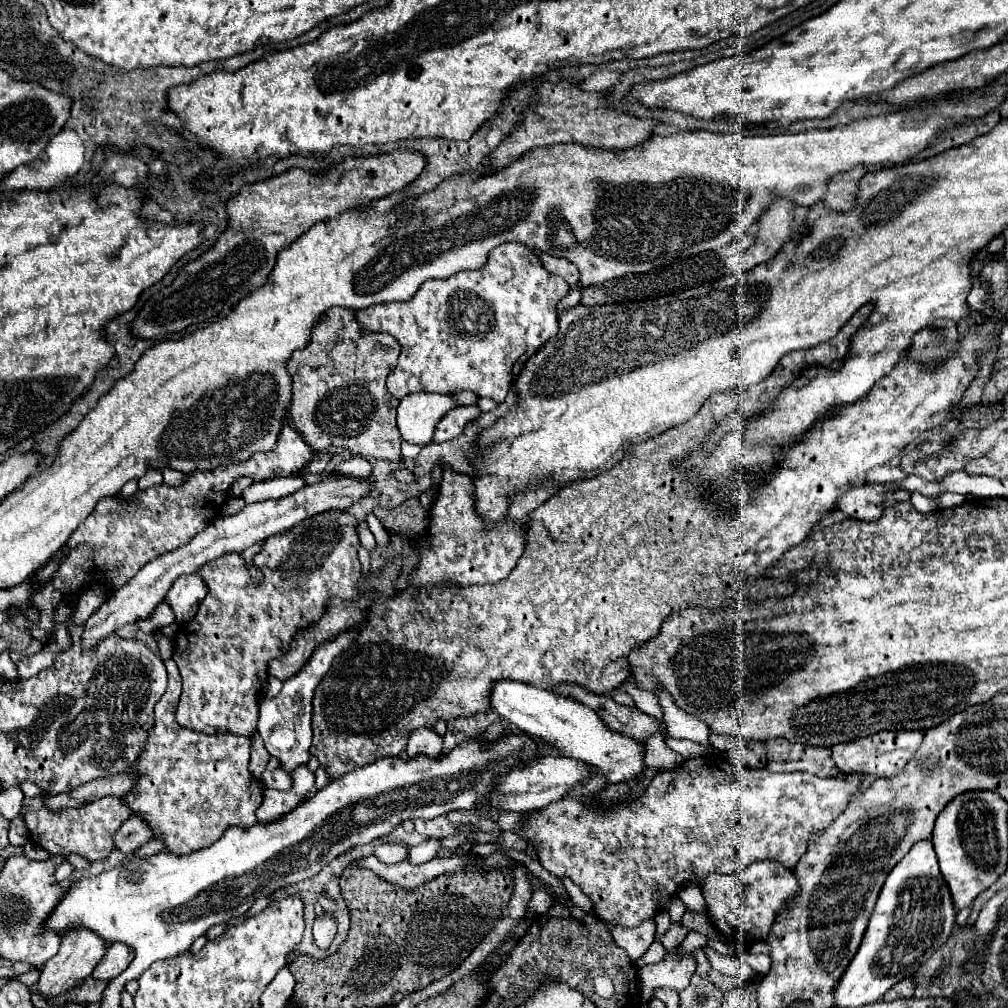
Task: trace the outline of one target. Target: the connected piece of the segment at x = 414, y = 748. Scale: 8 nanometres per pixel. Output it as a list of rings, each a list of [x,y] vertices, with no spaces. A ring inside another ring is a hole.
[[[434,729],[412,731],[408,739],[408,747],[406,747],[408,757],[416,757],[416,755],[440,757],[440,751],[442,751],[442,737]]]

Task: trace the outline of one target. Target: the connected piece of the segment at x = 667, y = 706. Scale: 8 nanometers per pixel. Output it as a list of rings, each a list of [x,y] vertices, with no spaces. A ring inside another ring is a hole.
[[[656,689],[656,699],[662,707],[662,719],[666,721],[666,731],[674,739],[688,739],[702,747],[706,747],[708,753],[714,753],[714,747],[710,743],[710,727],[702,723],[700,719],[680,711],[676,703],[672,703],[672,697],[664,693],[664,689]]]

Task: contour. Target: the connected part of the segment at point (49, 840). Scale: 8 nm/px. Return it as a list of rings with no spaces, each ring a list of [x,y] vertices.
[[[102,797],[96,803],[86,803],[82,807],[70,809],[70,813],[60,815],[60,811],[52,811],[48,807],[40,811],[28,811],[24,815],[28,833],[32,845],[48,851],[50,855],[68,855],[68,853],[78,853],[86,857],[88,861],[104,861],[114,849],[114,835],[120,829],[120,825],[132,817],[132,809],[122,803],[122,797]]]

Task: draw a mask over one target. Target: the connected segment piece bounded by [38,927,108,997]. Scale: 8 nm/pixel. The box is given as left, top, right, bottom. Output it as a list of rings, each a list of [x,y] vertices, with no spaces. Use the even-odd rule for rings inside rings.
[[[84,927],[66,931],[62,937],[62,943],[60,943],[60,951],[40,971],[40,981],[38,981],[40,993],[46,997],[56,997],[56,995],[66,993],[78,979],[90,977],[94,967],[98,965],[98,961],[104,957],[106,947],[108,945],[104,945],[104,941],[100,941],[100,937],[96,937],[96,933],[92,933]]]

